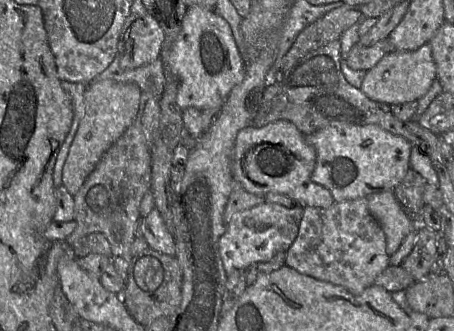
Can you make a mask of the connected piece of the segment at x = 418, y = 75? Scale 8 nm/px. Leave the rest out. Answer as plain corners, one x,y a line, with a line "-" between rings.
429,43
414,51
392,51
367,71
360,90
371,100
397,105
418,101
430,89
437,78
436,64

